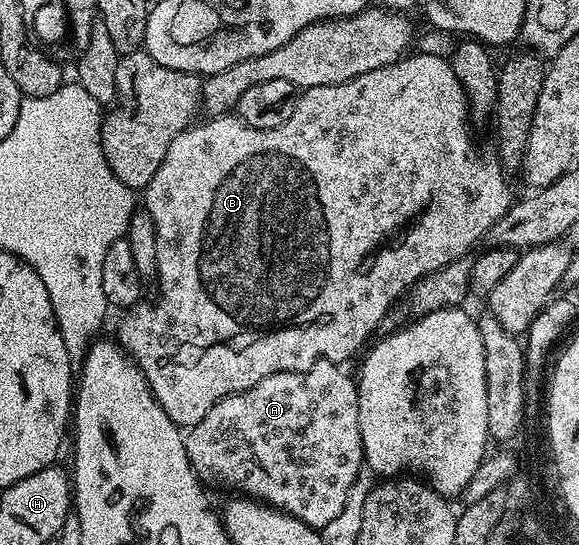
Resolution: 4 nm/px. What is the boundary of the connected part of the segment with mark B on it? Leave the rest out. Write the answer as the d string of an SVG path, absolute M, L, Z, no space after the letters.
M414 52L400 59L396 64L388 64L384 68L376 68L376 72L364 72L364 76L356 76L352 80L340 83L339 86L305 87L298 94L298 103L294 105L292 116L288 116L288 120L284 120L284 124L280 124L280 128L261 130L260 128L252 128L247 122L243 122L237 116L214 116L206 120L210 122L200 123L201 121L199 121L197 124L191 125L184 132L180 132L176 136L176 140L172 140L172 144L168 148L168 156L164 156L164 164L160 164L160 168L156 168L156 176L152 176L152 180L146 185L144 191L144 197L146 197L144 209L150 213L152 220L156 224L156 264L158 265L156 285L158 285L159 298L155 302L143 300L137 306L129 307L125 311L126 319L118 326L116 341L133 358L135 364L142 369L150 385L150 390L160 404L160 408L164 408L164 412L168 412L168 416L177 426L180 428L195 426L200 420L204 420L204 416L208 416L210 409L220 400L224 400L230 394L244 392L248 388L252 388L260 380L264 380L264 376L272 376L280 372L300 372L301 370L312 368L312 364L323 360L346 364L346 361L358 349L361 351L371 341L370 333L381 324L382 317L389 312L390 302L396 301L401 294L403 297L410 287L419 278L423 278L425 274L436 272L440 268L452 264L457 258L467 257L471 253L469 250L478 241L481 243L485 239L486 234L492 228L492 224L496 224L496 220L500 220L500 216L504 216L510 211L510 207L516 201L516 194L510 191L510 182L506 179L508 177L507 171L499 159L494 156L486 159L478 155L478 150L474 147L473 140L470 139L470 126L466 123L466 117L469 114L472 114L472 110L468 105L466 93L456 72L450 67L449 61L443 56L432 56L431 54Z

